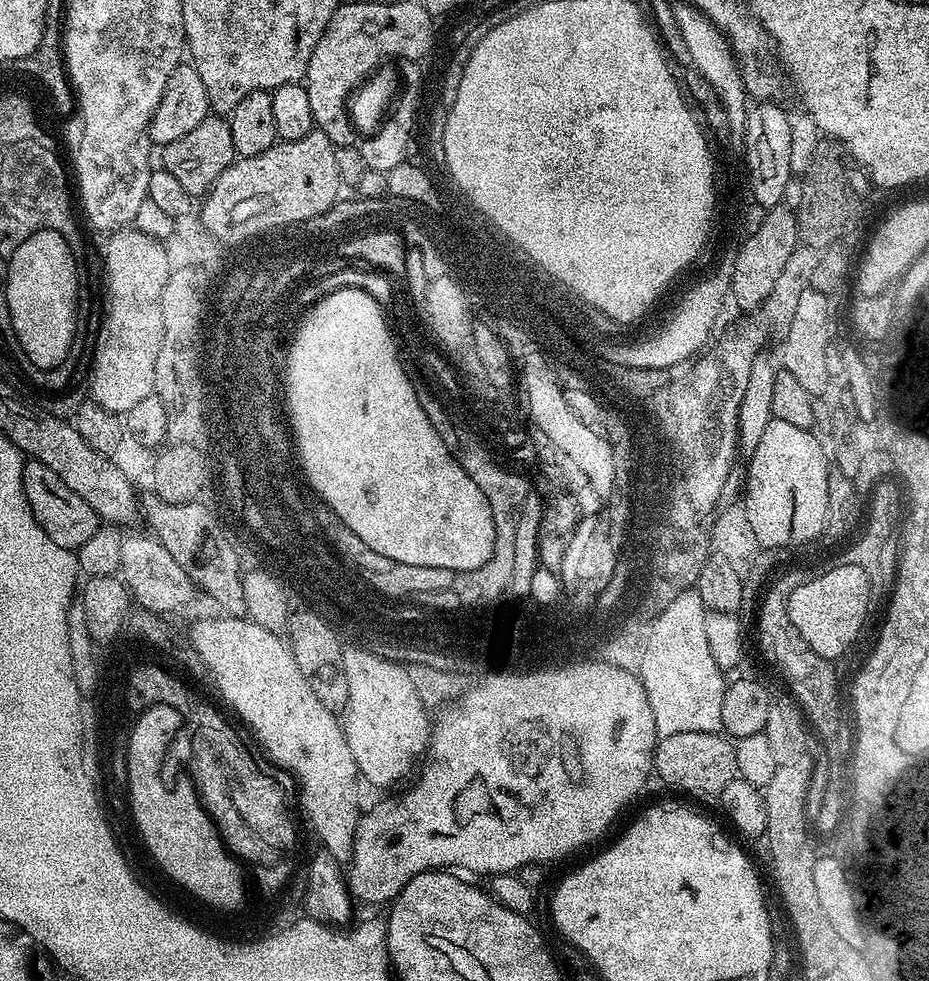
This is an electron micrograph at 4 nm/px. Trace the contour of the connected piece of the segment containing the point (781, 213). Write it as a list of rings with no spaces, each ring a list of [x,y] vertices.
[[[777,206],[766,214],[762,226],[735,249],[731,295],[736,296],[736,304],[742,311],[755,313],[768,301],[774,282],[778,282],[786,262],[790,262],[790,254],[794,254],[800,243],[795,211]]]

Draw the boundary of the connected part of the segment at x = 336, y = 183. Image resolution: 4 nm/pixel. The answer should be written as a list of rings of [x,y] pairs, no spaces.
[[[313,130],[306,138],[298,138],[298,142],[280,140],[270,150],[262,150],[262,154],[236,158],[203,197],[201,226],[221,245],[244,246],[273,225],[284,221],[292,224],[302,216],[322,217],[342,191],[336,150],[326,134]]]

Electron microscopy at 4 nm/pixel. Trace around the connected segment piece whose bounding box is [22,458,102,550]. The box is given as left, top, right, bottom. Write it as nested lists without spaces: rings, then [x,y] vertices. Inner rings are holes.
[[[25,459],[22,490],[26,494],[26,502],[30,502],[30,510],[38,526],[42,526],[46,534],[50,534],[50,539],[57,546],[78,550],[86,542],[90,542],[97,528],[101,527],[102,521],[91,506],[78,498],[78,494],[74,494],[74,490],[70,490],[70,486],[66,486],[66,482],[62,482],[62,478],[58,478],[58,474],[50,470],[50,466],[42,466],[42,462]]]

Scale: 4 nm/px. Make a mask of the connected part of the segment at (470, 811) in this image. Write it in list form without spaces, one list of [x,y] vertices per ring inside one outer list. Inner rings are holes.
[[[568,668],[566,674],[542,674],[540,676],[531,676],[523,678],[520,676],[491,676],[489,680],[484,680],[484,684],[480,684],[480,688],[476,688],[476,692],[467,692],[464,696],[465,701],[461,704],[458,711],[450,711],[448,716],[442,717],[441,721],[434,724],[431,729],[431,743],[427,747],[426,759],[423,761],[424,769],[420,772],[420,780],[416,780],[412,784],[409,792],[404,792],[401,796],[392,796],[389,800],[380,800],[372,809],[365,811],[360,817],[358,826],[356,827],[356,837],[354,838],[354,846],[352,847],[352,859],[346,864],[346,879],[348,882],[348,890],[352,893],[357,901],[363,902],[368,906],[384,906],[395,900],[396,896],[406,886],[406,882],[410,882],[412,876],[416,876],[419,872],[430,872],[433,870],[460,870],[456,868],[465,868],[468,872],[473,872],[476,876],[485,876],[491,878],[493,876],[506,876],[515,873],[527,864],[538,864],[548,866],[551,860],[560,860],[563,856],[568,856],[571,852],[579,850],[583,844],[588,844],[591,840],[596,840],[612,823],[616,820],[616,815],[639,794],[644,788],[644,783],[648,780],[648,775],[653,775],[652,755],[656,753],[656,726],[652,723],[652,716],[648,716],[648,704],[644,704],[644,692],[640,692],[640,684],[636,684],[636,680],[632,680],[632,676],[624,676],[624,672],[615,672],[608,668]]]

